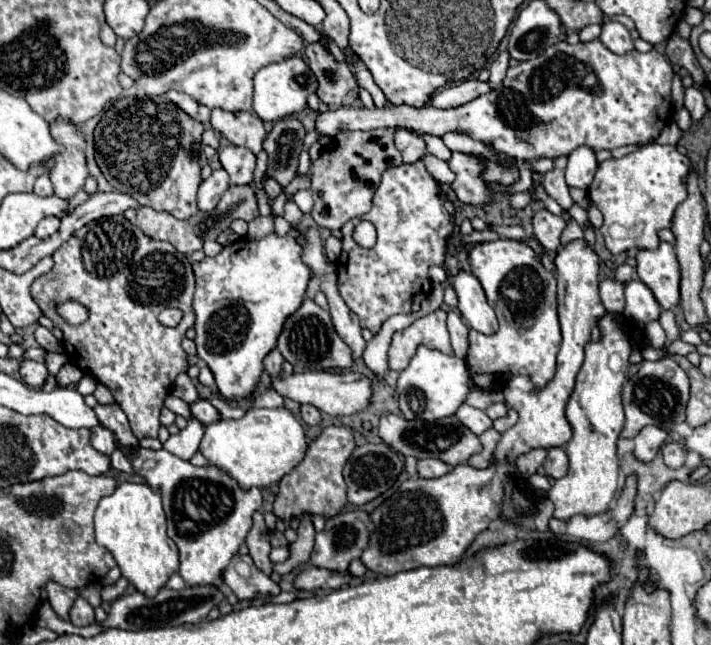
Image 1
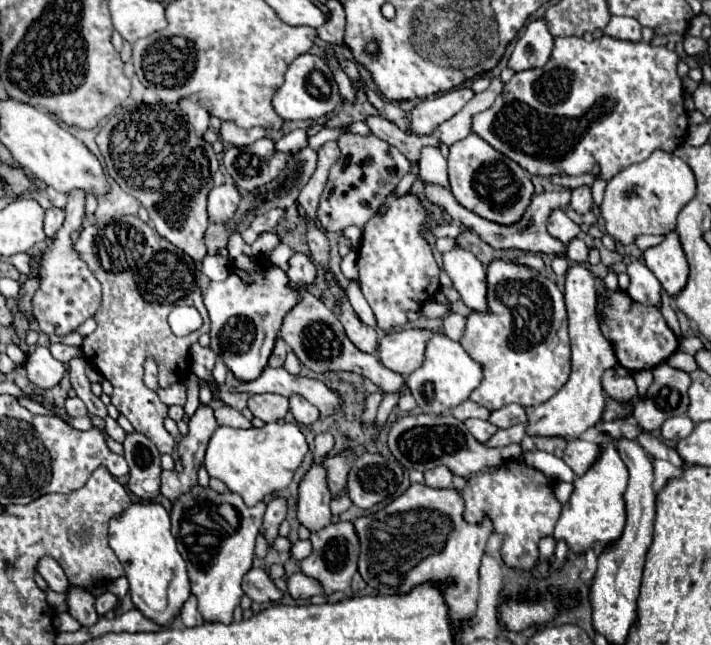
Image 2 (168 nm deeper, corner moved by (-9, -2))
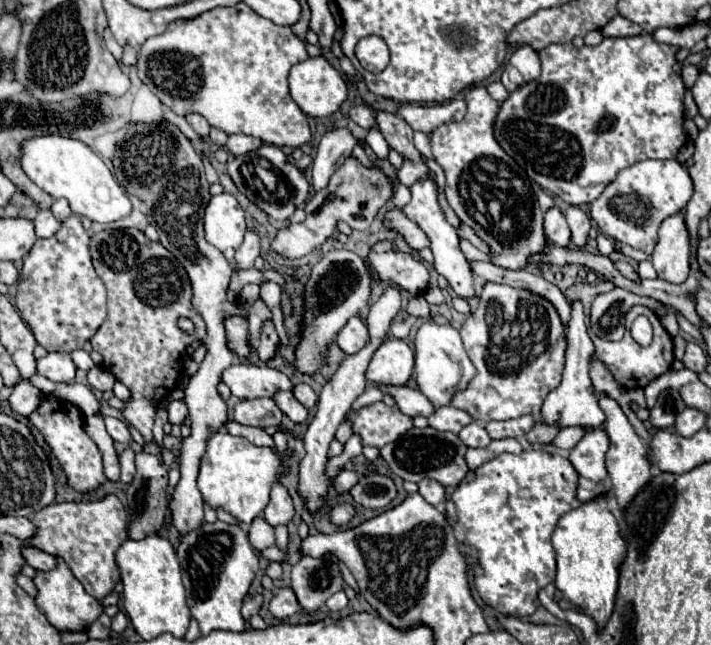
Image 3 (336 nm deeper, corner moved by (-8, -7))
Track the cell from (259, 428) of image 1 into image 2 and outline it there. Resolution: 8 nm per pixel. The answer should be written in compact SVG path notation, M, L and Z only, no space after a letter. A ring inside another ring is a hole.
M284 420L250 430L220 426L210 438L204 468L212 478L222 480L230 492L240 494L246 506L254 506L274 490L282 490L292 482L292 476L302 464L306 452L308 444L304 434L296 424Z

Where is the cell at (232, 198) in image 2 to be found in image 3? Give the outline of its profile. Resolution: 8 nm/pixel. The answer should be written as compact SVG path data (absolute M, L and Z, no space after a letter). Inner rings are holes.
M221 193L211 197L205 209L205 237L231 265L235 265L235 253L243 243L245 229L245 211L233 195Z

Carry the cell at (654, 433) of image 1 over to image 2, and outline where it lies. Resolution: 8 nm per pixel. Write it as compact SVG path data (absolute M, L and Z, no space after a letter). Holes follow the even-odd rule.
M674 416L664 422L662 436L666 440L680 440L680 438L686 438L688 434L692 434L692 430L694 430L694 422L688 416Z

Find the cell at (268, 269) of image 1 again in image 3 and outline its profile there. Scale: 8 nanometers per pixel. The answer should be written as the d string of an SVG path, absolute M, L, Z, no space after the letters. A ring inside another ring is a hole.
M227 315L223 325L225 325L225 331L227 331L227 347L229 347L229 351L235 353L239 359L247 359L251 355L247 317Z

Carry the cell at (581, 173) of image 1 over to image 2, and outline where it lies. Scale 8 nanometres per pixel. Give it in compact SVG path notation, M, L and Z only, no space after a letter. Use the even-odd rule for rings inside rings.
M582 186L572 190L572 198L570 198L570 208L578 214L588 214L592 210L592 194L590 188Z

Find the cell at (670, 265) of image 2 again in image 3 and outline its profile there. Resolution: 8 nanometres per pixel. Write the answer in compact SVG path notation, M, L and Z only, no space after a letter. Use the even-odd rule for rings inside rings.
M683 213L667 217L659 227L659 243L651 255L659 279L667 283L683 283L689 275L689 235Z

